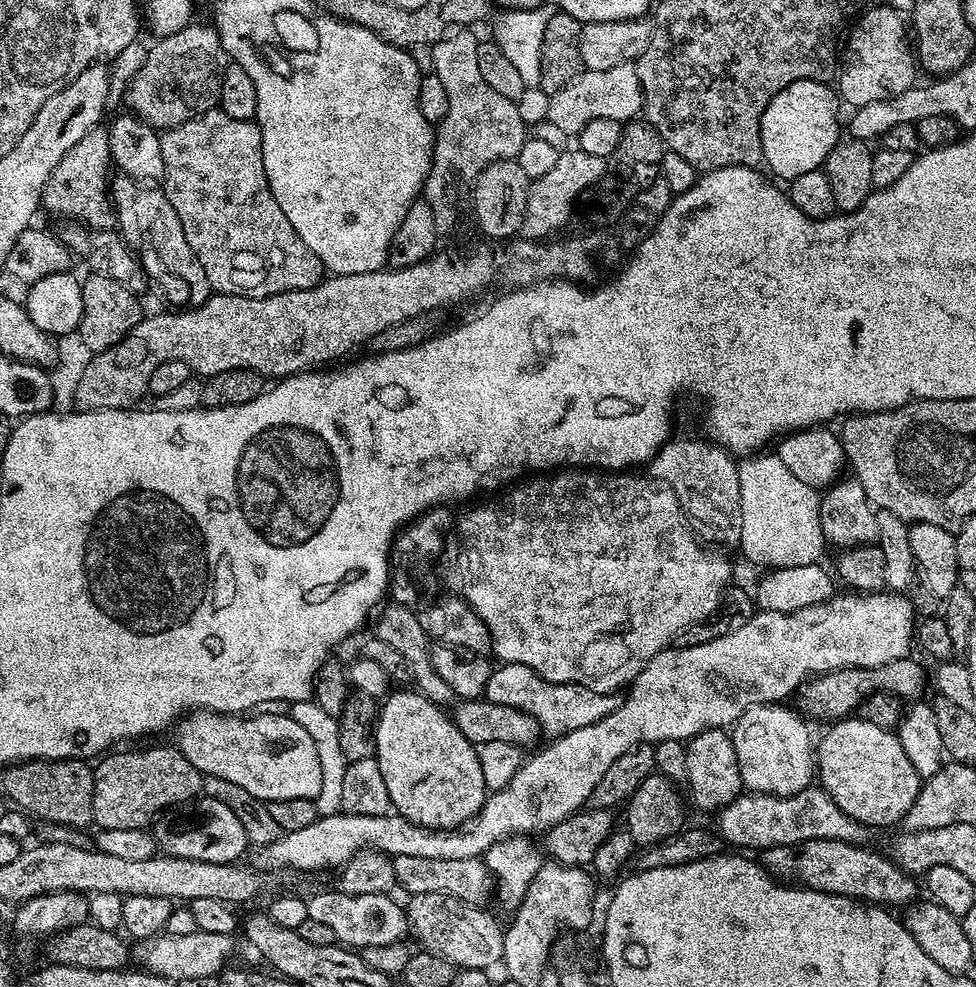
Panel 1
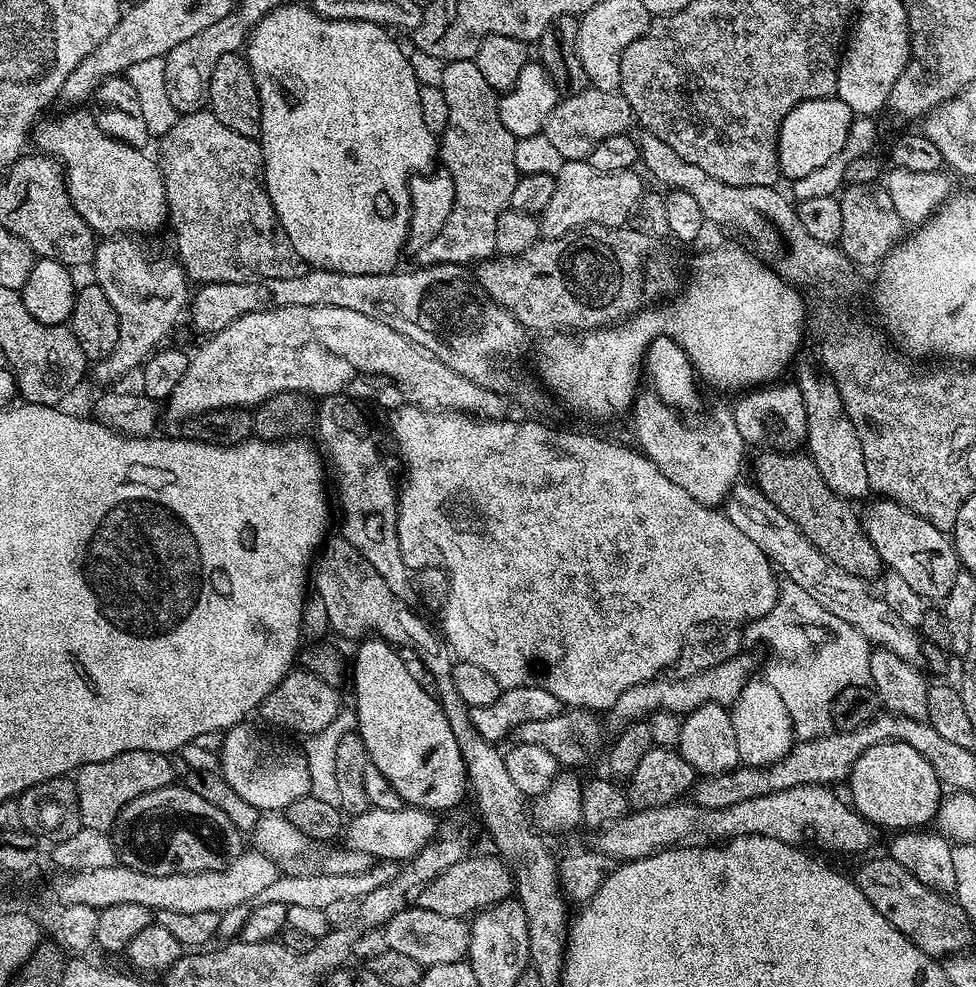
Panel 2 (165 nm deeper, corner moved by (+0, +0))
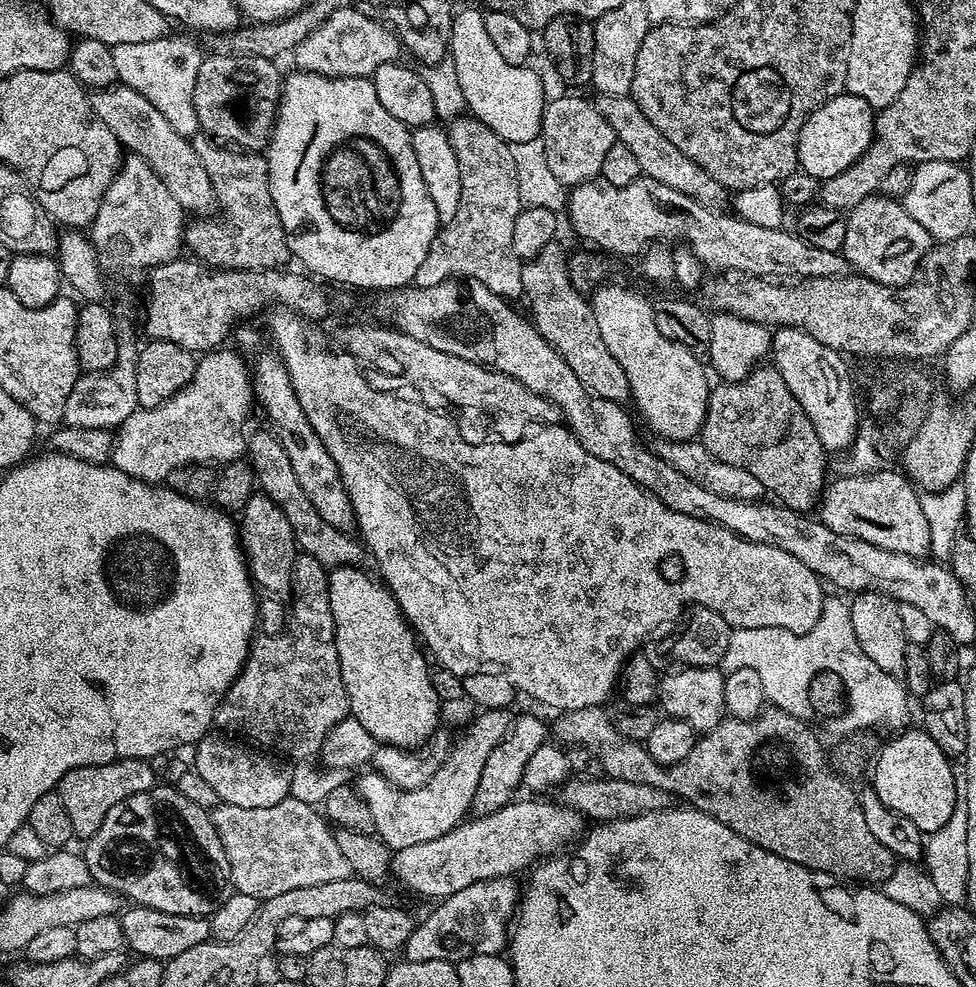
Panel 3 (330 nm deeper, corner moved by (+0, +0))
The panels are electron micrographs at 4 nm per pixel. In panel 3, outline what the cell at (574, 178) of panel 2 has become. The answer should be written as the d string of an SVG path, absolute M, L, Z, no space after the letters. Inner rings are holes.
M646 175L630 182L630 186L610 186L610 182L602 179L587 180L575 185L567 193L566 213L572 228L584 240L613 252L616 256L639 257L649 244L657 242L679 242L688 245L694 255L699 258L705 269L715 270L720 274L743 274L745 276L763 276L765 278L830 278L843 276L849 271L849 264L840 252L818 250L818 246L810 246L801 236L791 231L784 232L783 227L767 228L754 226L741 220L735 214L723 216L715 207L700 204L694 198L682 194L678 190L670 190L670 186L662 186L662 182L651 180Z

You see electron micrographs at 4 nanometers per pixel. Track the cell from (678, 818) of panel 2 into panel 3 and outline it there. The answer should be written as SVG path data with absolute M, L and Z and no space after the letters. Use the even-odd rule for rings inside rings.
M517 798L512 803L502 806L502 810L465 819L446 834L442 834L442 838L420 840L418 846L395 849L392 853L391 875L397 876L410 891L417 892L420 896L443 898L450 894L458 894L458 890L466 890L466 886L474 886L474 882L492 880L496 876L515 877L516 872L522 871L523 868L531 869L537 862L557 855L565 846L575 845L585 835L586 820L580 813L555 799L532 799L536 800Z

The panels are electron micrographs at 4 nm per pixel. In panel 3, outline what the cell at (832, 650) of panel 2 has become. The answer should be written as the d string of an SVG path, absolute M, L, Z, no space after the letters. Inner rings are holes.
M829 595L825 599L818 622L814 622L814 626L805 632L791 632L781 628L732 628L732 637L728 639L726 654L720 660L719 667L725 673L743 668L755 670L762 682L765 701L773 708L786 710L786 714L794 714L794 718L799 720L808 720L810 716L808 691L811 680L819 671L833 671L838 674L847 692L847 707L830 724L838 735L848 736L859 728L872 728L875 724L881 724L884 728L896 728L892 730L903 729L908 720L909 692L897 677L878 670L878 666L866 658L862 646L858 646L858 638L854 638L854 622L850 622L848 604L840 601L839 595L836 596Z

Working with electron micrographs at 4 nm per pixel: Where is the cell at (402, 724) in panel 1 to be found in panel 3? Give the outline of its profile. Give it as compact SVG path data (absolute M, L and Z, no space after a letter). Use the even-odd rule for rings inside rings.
M363 567L333 568L328 574L330 610L334 614L338 662L342 670L342 682L346 686L350 716L351 719L362 722L362 726L366 726L366 730L370 730L373 738L381 744L420 750L441 727L442 702L432 685L429 661L418 643L416 633L412 631L412 625L402 614L394 594L387 584L364 571L368 570Z

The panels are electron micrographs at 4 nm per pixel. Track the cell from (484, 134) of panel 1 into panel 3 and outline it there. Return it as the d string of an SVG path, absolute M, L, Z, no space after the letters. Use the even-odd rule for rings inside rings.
M471 115L456 117L446 128L448 138L458 159L458 170L462 176L461 201L458 202L454 218L441 227L436 233L434 242L430 242L426 258L422 266L418 266L418 274L414 281L415 287L438 286L438 282L463 278L477 280L494 294L505 298L523 297L522 290L522 260L516 256L513 245L515 218L524 207L519 196L518 173L514 158L510 153L510 145L500 139L494 131L486 127Z

